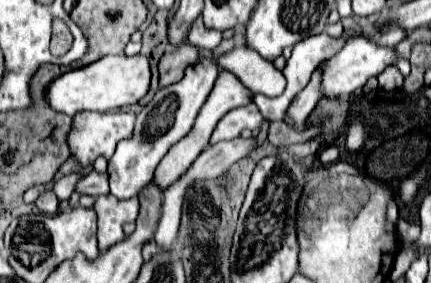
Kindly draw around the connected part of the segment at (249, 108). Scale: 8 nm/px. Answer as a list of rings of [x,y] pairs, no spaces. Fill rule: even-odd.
[[[248,103],[244,107],[236,107],[236,109],[228,111],[218,121],[208,145],[214,145],[214,143],[224,141],[224,139],[234,139],[234,137],[240,135],[242,129],[252,129],[254,131],[254,129],[260,127],[262,121],[264,121],[264,117],[260,115],[260,111],[254,103]]]

